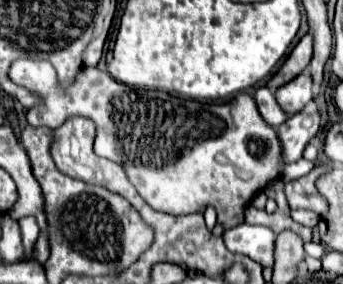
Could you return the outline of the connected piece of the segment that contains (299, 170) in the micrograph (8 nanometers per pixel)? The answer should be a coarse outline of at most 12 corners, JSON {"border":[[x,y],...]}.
{"border":[[307,159],[283,167],[281,179],[291,179],[307,175],[315,163]]}

